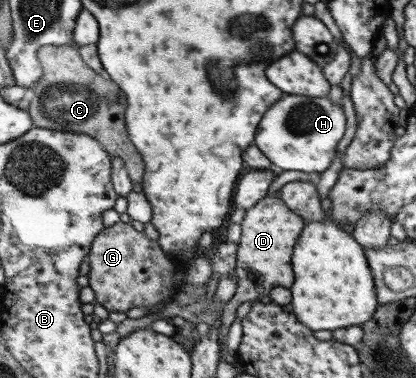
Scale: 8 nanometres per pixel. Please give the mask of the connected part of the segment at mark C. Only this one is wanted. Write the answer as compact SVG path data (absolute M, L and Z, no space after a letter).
M46 45L38 49L41 79L33 85L35 97L28 112L33 120L33 128L52 129L63 133L81 133L93 137L111 157L123 160L128 176L133 184L142 185L145 167L143 158L135 149L125 127L125 95L111 81L91 70L83 61L77 45Z

